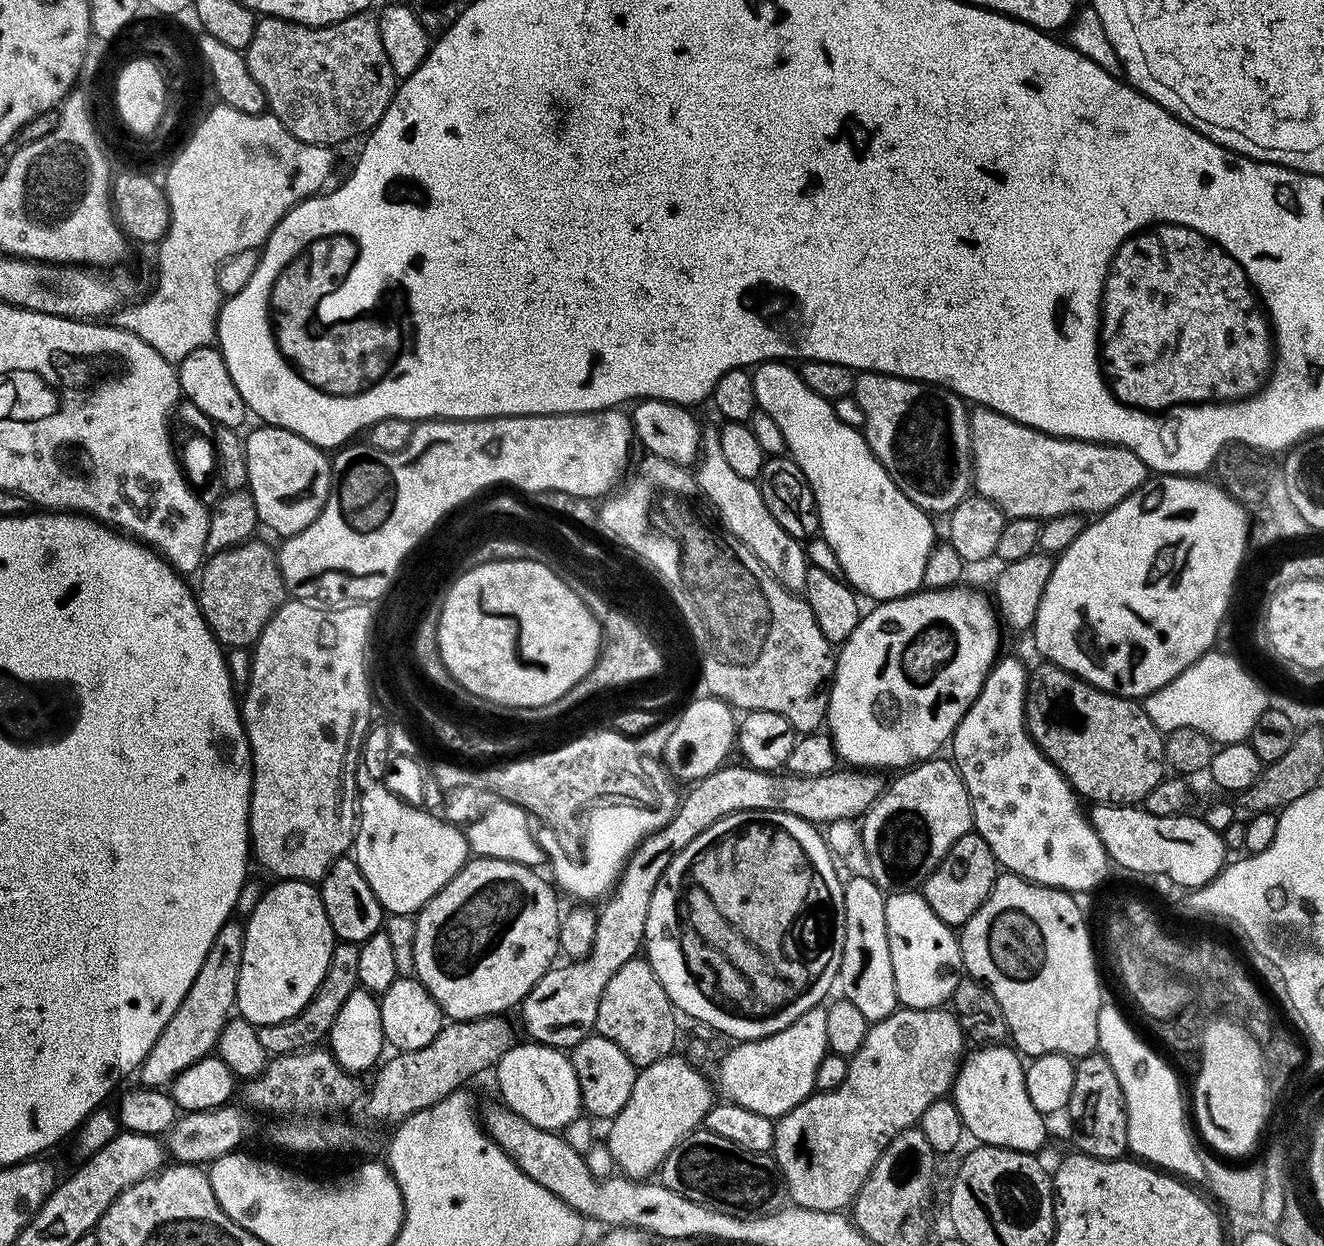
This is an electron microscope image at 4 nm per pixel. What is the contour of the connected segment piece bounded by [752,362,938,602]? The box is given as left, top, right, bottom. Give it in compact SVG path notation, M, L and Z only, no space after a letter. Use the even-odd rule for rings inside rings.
M765 362L752 372L752 381L754 382L754 394L756 395L756 403L759 411L770 414L770 418L774 418L774 423L782 430L782 438L786 438L786 446L788 447L787 455L792 457L792 461L802 470L802 474L806 474L806 482L810 482L810 490L816 499L816 509L820 515L820 531L819 535L823 536L826 542L830 542L830 546L834 546L834 554L838 554L838 562L841 563L843 579L857 593L865 592L868 596L873 596L873 601L883 602L885 600L897 600L900 596L910 596L923 585L924 571L926 570L926 558L930 554L932 545L937 543L938 536L932 529L933 517L925 512L923 508L919 508L914 502L910 502L910 498L906 498L906 494L902 494L902 490L898 490L898 486L890 478L888 471L878 462L878 458L870 450L870 446L864 440L863 435L857 429L846 426L846 422L838 422L838 414L835 407L826 398L822 398L818 394L814 394L814 390L810 390L810 386L806 386L806 382L802 382L799 371L788 362Z

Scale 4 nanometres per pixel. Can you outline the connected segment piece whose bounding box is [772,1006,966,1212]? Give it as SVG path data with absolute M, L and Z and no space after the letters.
M944 1006L938 1008L901 1007L899 1010L891 1012L885 1020L875 1021L868 1029L866 1042L862 1042L862 1046L849 1059L846 1082L842 1082L842 1086L838 1086L829 1092L813 1091L812 1095L806 1097L801 1104L794 1106L785 1116L779 1117L775 1121L776 1133L774 1134L774 1142L772 1143L772 1152L776 1157L776 1165L779 1166L780 1173L784 1176L784 1187L787 1195L790 1197L791 1203L798 1208L809 1208L810 1210L818 1210L819 1212L839 1212L847 1209L860 1192L860 1187L866 1182L870 1170L874 1170L878 1158L886 1150L889 1142L902 1130L913 1127L919 1121L923 1111L932 1102L949 1095L950 1089L956 1079L956 1070L959 1068L960 1061L966 1052L964 1044L966 1045L966 1037L959 1020L956 1019L956 1013Z

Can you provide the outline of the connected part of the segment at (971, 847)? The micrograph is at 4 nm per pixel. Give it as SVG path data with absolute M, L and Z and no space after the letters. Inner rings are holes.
M975 831L968 832L951 850L944 855L942 862L929 874L922 885L924 901L949 926L962 926L982 906L990 894L998 875L998 865L990 846Z

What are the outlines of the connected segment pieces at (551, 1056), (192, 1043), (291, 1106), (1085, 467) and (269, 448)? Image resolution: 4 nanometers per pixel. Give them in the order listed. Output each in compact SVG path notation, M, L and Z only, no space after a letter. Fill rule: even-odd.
M536 1041L518 1042L496 1064L494 1075L501 1103L539 1129L563 1131L570 1122L579 1119L583 1111L581 1087L573 1064L559 1048Z
M239 919L227 920L218 930L210 951L206 954L202 967L194 982L190 982L190 990L186 990L186 998L174 1010L174 1018L166 1022L166 1030L158 1034L158 1042L150 1050L150 1054L138 1069L139 1083L146 1088L167 1089L182 1070L194 1066L202 1058L213 1055L220 1031L233 1015L236 1007L236 991L238 990L238 970L242 966L242 946L244 945L244 924Z
M308 1046L305 1052L273 1055L259 1076L249 1079L243 1103L260 1112L281 1112L284 1116L308 1116L311 1112L336 1112L361 1099L362 1088L355 1075L338 1066L331 1051L324 1046Z
M977 407L971 413L968 425L972 431L972 483L977 496L985 496L990 502L994 502L1005 517L1011 518L1051 518L1053 516L1070 516L1073 514L1103 514L1109 512L1122 498L1126 498L1134 490L1138 490L1149 479L1150 469L1144 465L1138 454L1131 452L1129 448L1122 448L1119 444L1094 444L1091 440L1068 440L1064 436L1051 436L1049 432L1039 432L1025 424L1019 424L1014 418L1006 418L1006 414L998 414L989 408Z
M259 427L242 440L248 467L246 488L253 496L259 523L287 538L306 530L318 518L332 489L332 465L329 457L306 438L285 428Z

